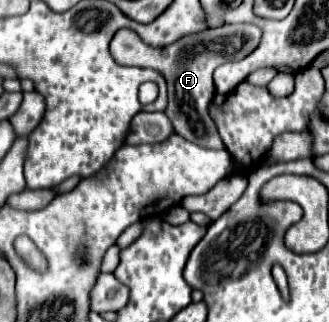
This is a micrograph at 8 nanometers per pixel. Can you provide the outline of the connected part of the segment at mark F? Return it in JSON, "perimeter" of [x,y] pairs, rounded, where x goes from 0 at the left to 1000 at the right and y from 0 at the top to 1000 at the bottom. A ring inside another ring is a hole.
{"perimeter":[[[705,75],[705,81],[638,87],[608,106],[626,106],[626,112],[559,112],[505,149],[456,149],[426,124],[426,112],[407,93],[371,87],[340,118],[334,161],[347,186],[371,205],[474,211],[505,236],[511,329],[498,348],[517,366],[535,416],[620,460],[681,460],[675,429],[632,354],[632,329],[657,292],[644,224],[657,205],[711,180],[748,180],[772,149],[784,149],[796,124],[796,93],[772,75]]]}

